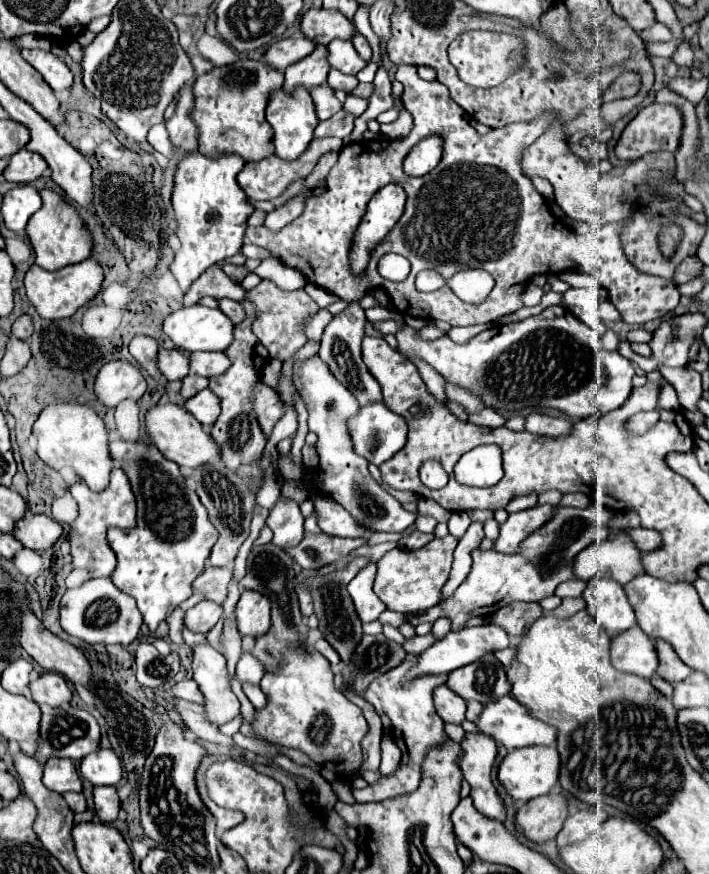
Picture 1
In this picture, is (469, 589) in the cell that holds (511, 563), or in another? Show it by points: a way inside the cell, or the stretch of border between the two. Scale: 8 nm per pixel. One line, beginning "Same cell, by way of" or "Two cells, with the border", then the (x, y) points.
Same cell, by way of (490, 582)

